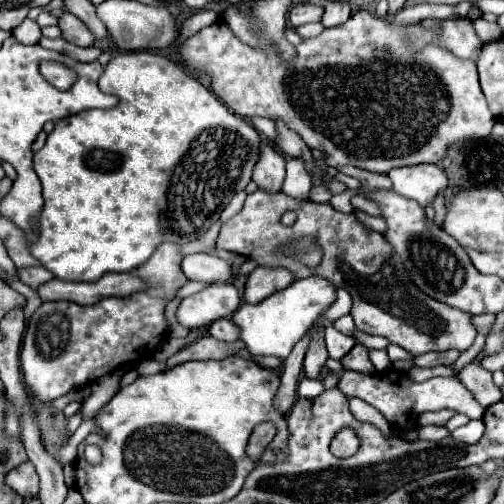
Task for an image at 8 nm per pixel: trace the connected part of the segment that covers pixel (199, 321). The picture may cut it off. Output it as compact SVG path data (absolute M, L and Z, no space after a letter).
M209 285L207 289L203 289L201 293L195 293L191 297L185 297L177 309L177 321L187 327L187 329L203 329L207 325L211 325L217 319L223 317L231 317L237 307L241 305L241 297L237 293L237 289L233 285Z

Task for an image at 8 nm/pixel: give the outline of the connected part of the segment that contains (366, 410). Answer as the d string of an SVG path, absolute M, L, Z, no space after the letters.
M351 397L349 399L349 409L351 409L351 413L359 419L359 421L367 421L367 423L373 423L375 427L379 427L383 433L387 433L387 435L393 435L395 431L391 429L391 425L387 423L387 419L375 409L375 407L371 407L369 403L365 403L365 401L361 401L361 399L357 399L357 397Z

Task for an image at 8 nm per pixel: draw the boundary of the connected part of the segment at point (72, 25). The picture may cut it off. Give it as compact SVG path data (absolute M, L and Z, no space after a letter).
M63 13L59 17L59 29L63 33L63 39L67 39L69 43L75 43L79 47L91 47L93 41L95 41L93 33L85 27L85 23L79 21L71 13Z

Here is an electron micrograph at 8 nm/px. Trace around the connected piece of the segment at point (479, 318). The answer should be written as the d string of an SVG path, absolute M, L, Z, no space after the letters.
M493 314L477 315L472 316L471 321L473 325L475 325L475 328L477 329L478 333L487 336L487 333L489 333L489 329L491 329L491 325L493 325L495 322L493 321L492 317L495 318L495 315Z

